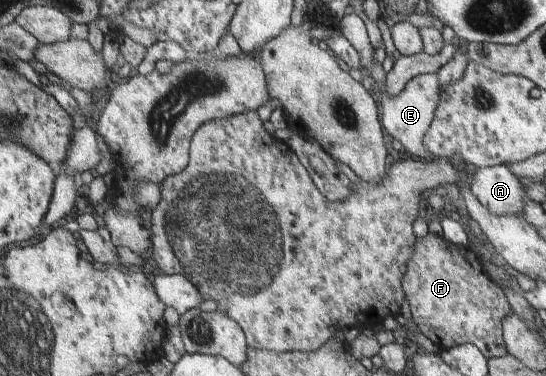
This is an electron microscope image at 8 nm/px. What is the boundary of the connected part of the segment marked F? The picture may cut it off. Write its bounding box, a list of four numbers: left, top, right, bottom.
[404,233,511,358]

